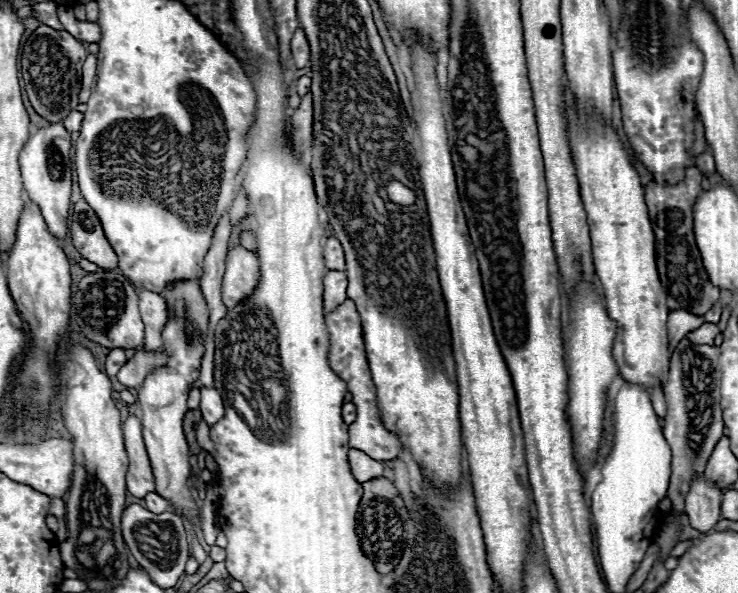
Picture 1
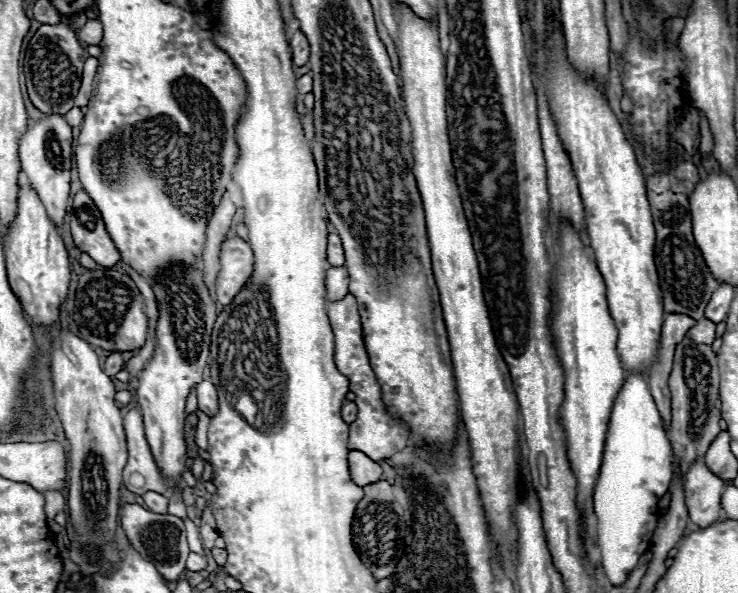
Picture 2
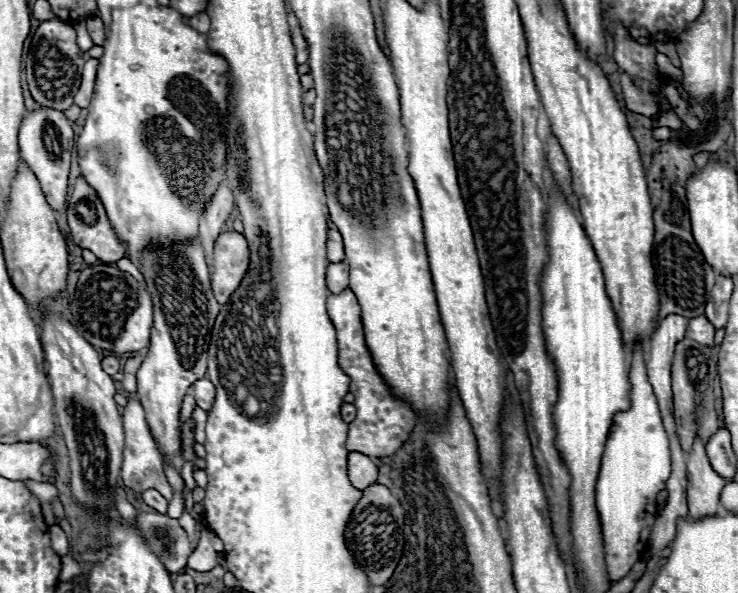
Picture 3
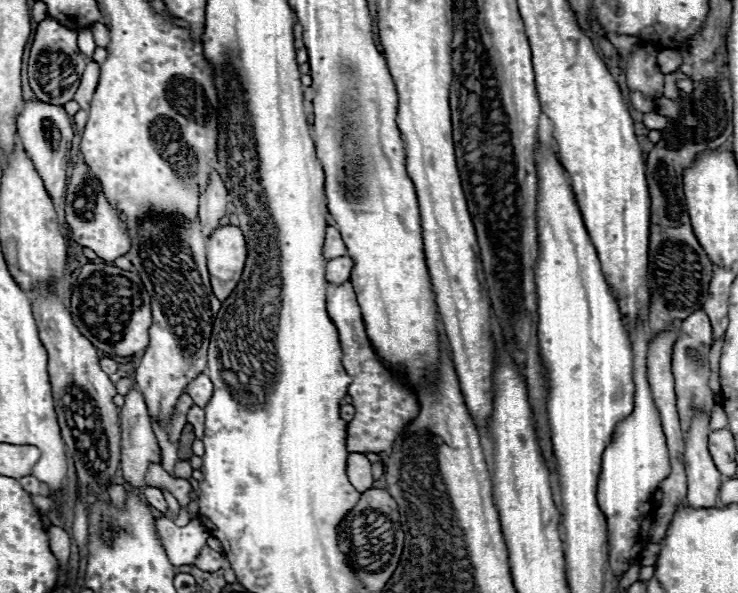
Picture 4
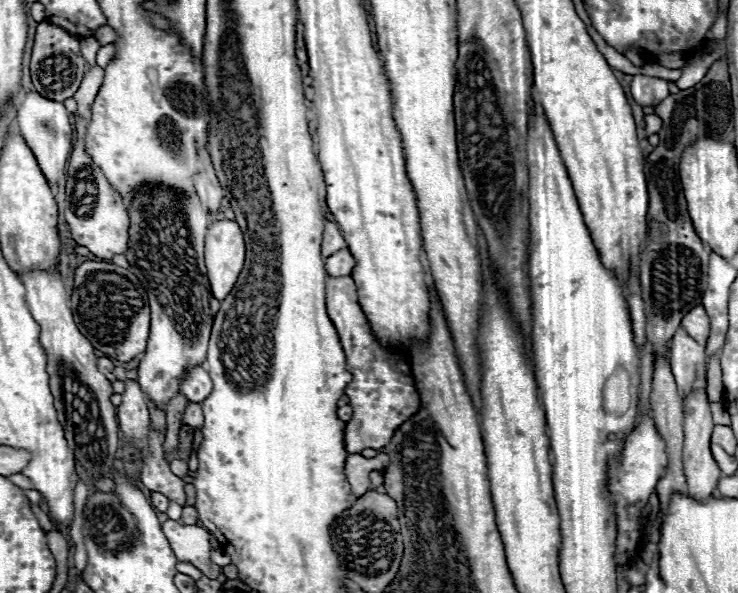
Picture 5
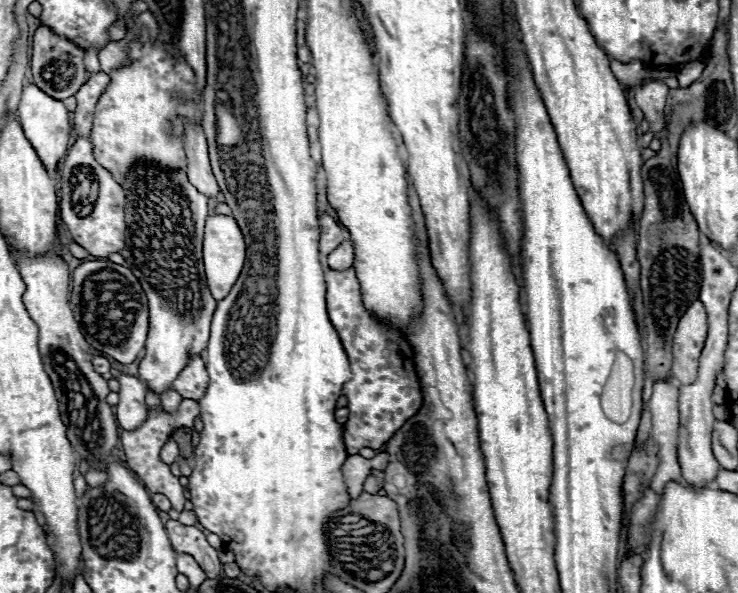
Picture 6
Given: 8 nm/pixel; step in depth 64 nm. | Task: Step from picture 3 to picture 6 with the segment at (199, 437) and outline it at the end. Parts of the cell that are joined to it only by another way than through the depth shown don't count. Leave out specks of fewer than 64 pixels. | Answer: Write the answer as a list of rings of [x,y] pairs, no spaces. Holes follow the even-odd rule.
[[[182,400],[174,414],[170,414],[170,412],[166,412],[162,406],[158,406],[158,408],[154,408],[154,410],[148,410],[148,418],[146,418],[146,422],[144,422],[140,428],[136,428],[136,430],[122,430],[122,434],[120,434],[124,452],[126,452],[126,462],[128,462],[128,466],[138,474],[138,478],[144,482],[144,486],[146,486],[152,494],[160,492],[160,494],[168,496],[170,502],[172,502],[172,508],[178,510],[178,512],[182,512],[184,502],[186,502],[184,490],[182,490],[180,482],[178,482],[178,478],[172,476],[170,466],[160,460],[160,448],[166,444],[168,436],[170,436],[174,430],[194,426],[194,418],[196,418],[196,416],[200,416],[198,402],[196,402],[196,400]]]

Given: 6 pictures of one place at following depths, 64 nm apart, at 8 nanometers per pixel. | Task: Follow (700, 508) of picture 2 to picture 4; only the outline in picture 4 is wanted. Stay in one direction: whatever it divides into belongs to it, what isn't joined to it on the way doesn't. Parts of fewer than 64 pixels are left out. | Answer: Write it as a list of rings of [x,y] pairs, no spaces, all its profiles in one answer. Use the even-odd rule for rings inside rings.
[[[696,412],[692,418],[688,436],[686,436],[686,450],[684,450],[684,464],[688,474],[688,504],[690,506],[716,506],[718,504],[718,490],[722,482],[722,474],[712,462],[708,452],[708,414]]]

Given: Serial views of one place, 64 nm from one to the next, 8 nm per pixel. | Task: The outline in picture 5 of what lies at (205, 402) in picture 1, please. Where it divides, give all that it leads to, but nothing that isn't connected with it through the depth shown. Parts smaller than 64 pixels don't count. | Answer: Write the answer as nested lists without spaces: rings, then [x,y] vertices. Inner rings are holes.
[[[194,366],[188,370],[184,380],[180,382],[180,394],[184,394],[190,402],[202,402],[212,392],[212,380],[202,366]]]

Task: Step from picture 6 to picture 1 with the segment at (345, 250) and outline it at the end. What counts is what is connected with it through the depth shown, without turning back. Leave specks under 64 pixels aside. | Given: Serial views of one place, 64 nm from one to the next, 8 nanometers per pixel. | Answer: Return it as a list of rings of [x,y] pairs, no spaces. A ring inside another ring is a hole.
[[[328,270],[324,276],[324,310],[334,310],[340,302],[346,300],[346,286],[348,278],[346,272],[340,270]]]

